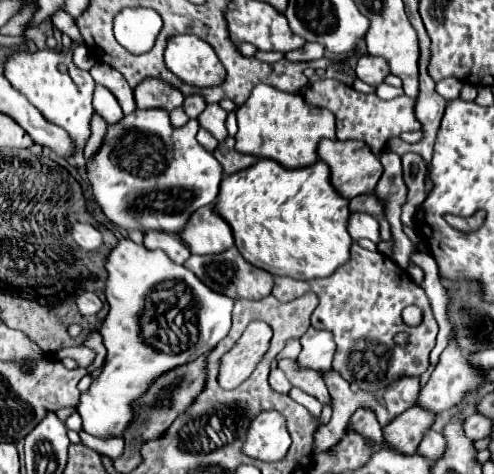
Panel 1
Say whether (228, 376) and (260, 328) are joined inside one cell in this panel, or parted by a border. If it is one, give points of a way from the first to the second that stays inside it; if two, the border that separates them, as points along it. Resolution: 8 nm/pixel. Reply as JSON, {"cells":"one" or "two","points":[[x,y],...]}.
{"cells":"one","points":[[239,357]]}

